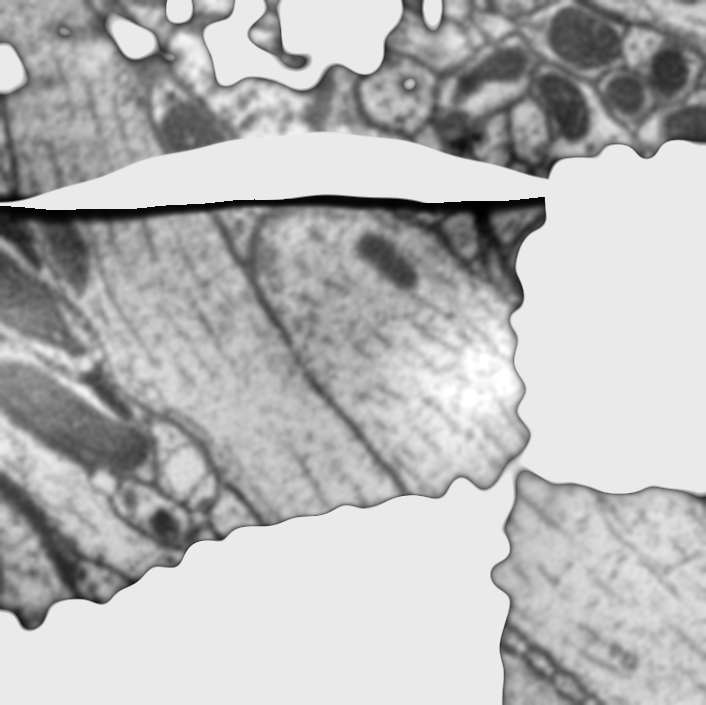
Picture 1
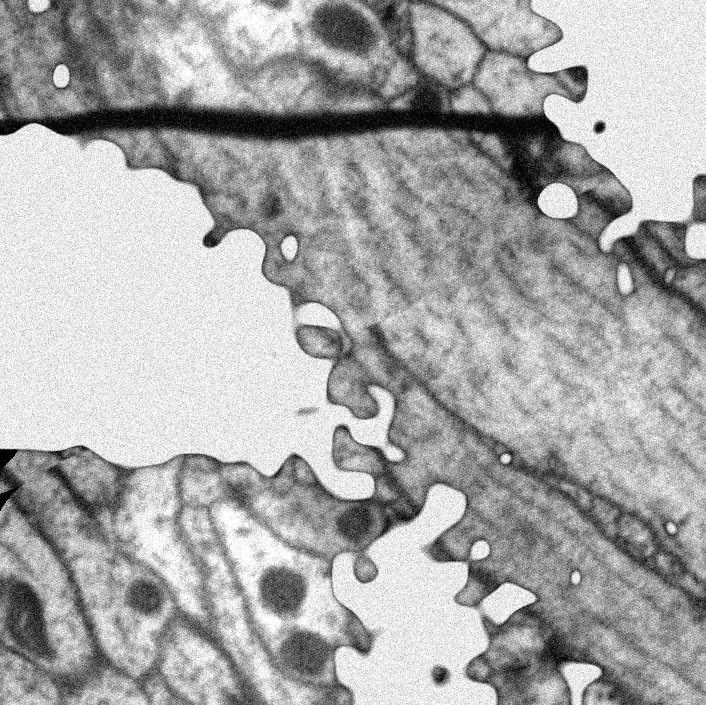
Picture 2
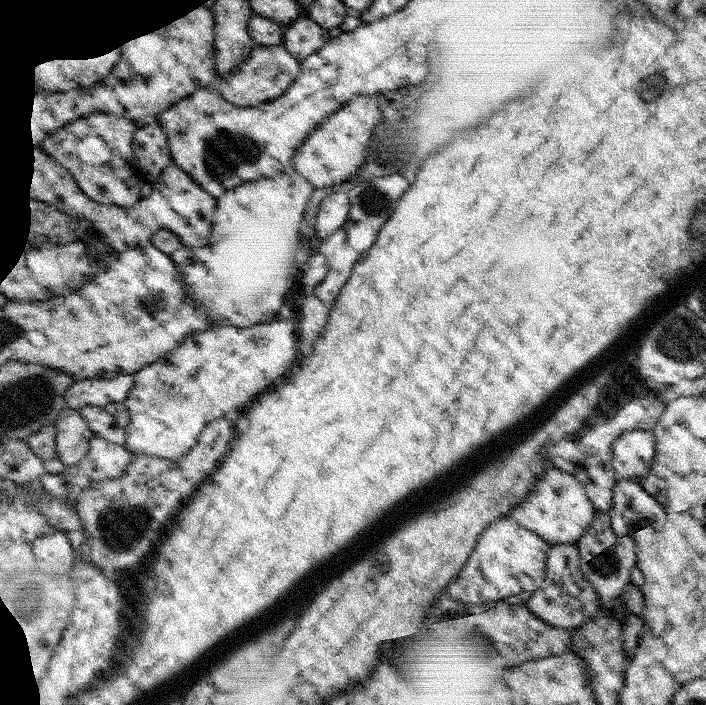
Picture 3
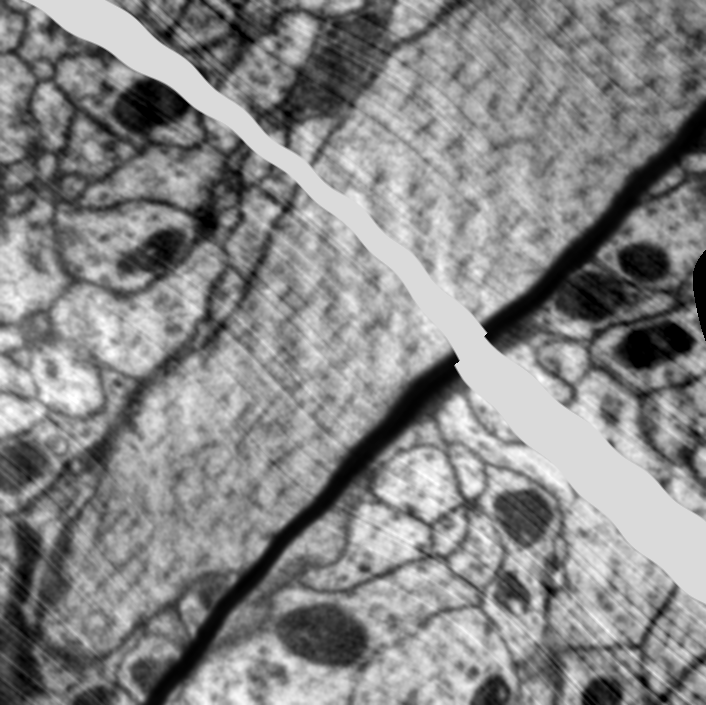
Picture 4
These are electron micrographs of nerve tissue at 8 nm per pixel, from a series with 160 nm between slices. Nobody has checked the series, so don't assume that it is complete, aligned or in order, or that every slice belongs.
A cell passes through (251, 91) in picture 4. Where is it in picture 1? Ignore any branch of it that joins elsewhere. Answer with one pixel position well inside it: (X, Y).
(398, 95)

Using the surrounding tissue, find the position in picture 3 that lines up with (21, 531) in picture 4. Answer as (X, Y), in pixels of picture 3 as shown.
(134, 591)

